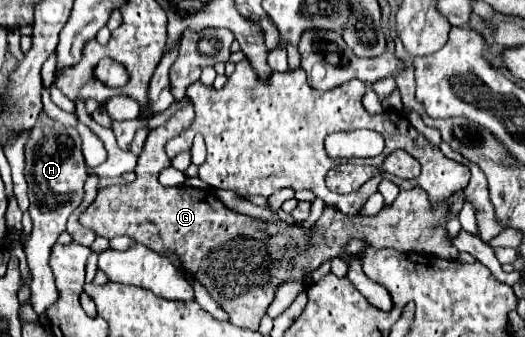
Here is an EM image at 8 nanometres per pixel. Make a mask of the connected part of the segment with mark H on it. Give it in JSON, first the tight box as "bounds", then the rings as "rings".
{"bounds":[24,111,86,315],"rings":[[[40,111],[40,117],[36,125],[30,129],[30,139],[24,145],[24,177],[28,183],[28,199],[30,199],[30,217],[34,223],[32,235],[24,245],[24,253],[28,259],[28,267],[32,273],[32,285],[30,285],[30,303],[34,311],[40,315],[44,313],[56,299],[56,283],[52,269],[48,265],[52,245],[56,243],[58,235],[66,231],[66,221],[70,213],[80,205],[84,195],[84,183],[86,183],[86,163],[80,151],[80,135],[74,127],[66,127],[46,115],[46,111]]]}

